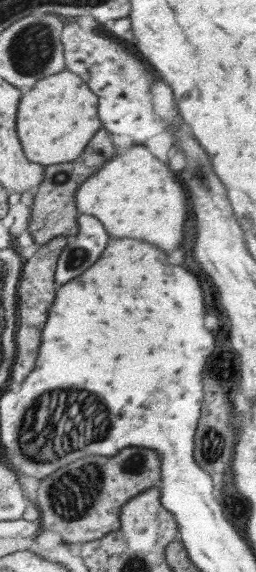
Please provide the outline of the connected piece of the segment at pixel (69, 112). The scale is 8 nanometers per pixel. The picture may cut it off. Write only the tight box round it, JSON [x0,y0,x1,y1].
[18,69,103,167]

